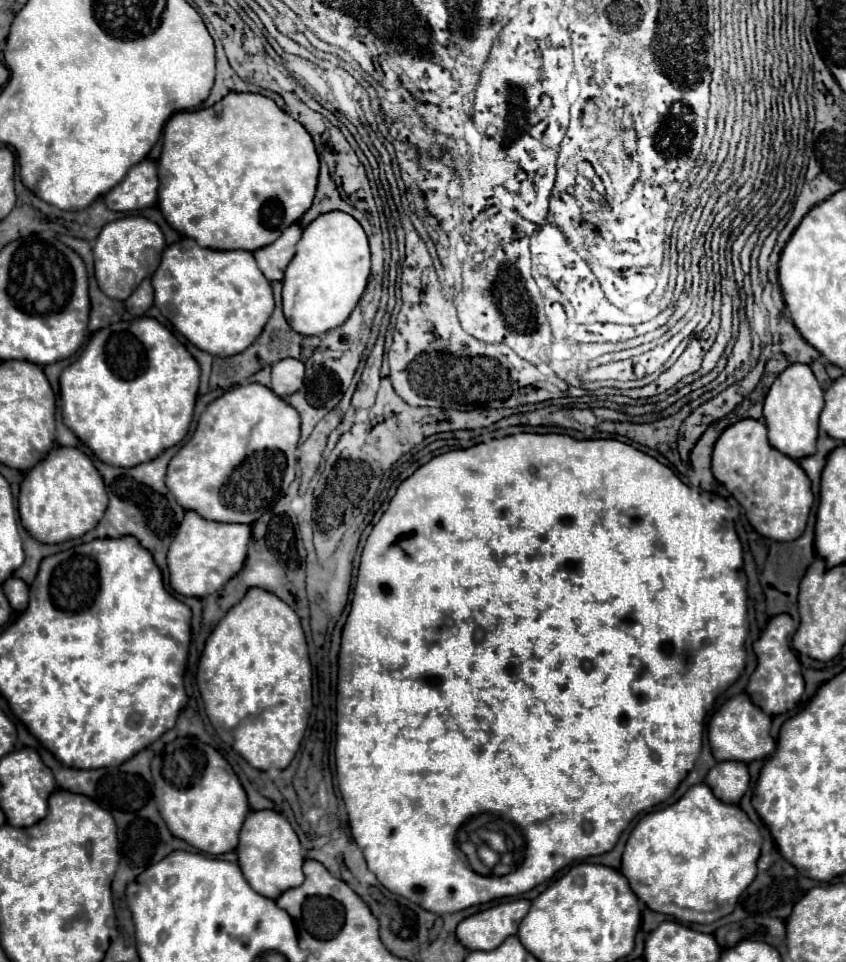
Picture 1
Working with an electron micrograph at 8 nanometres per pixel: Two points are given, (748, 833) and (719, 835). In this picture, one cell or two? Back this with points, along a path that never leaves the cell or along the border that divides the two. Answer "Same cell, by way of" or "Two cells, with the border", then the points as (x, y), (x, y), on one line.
Same cell, by way of (739, 829)

